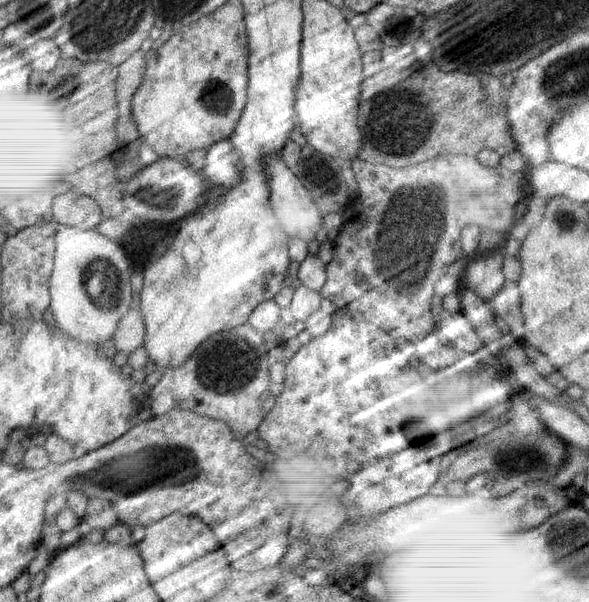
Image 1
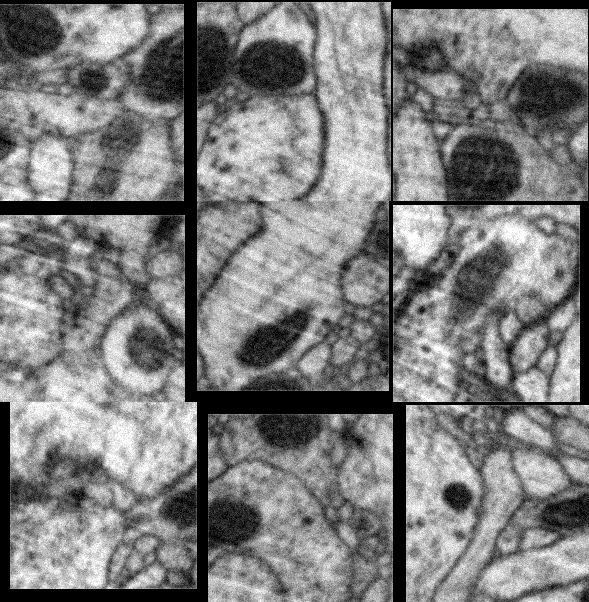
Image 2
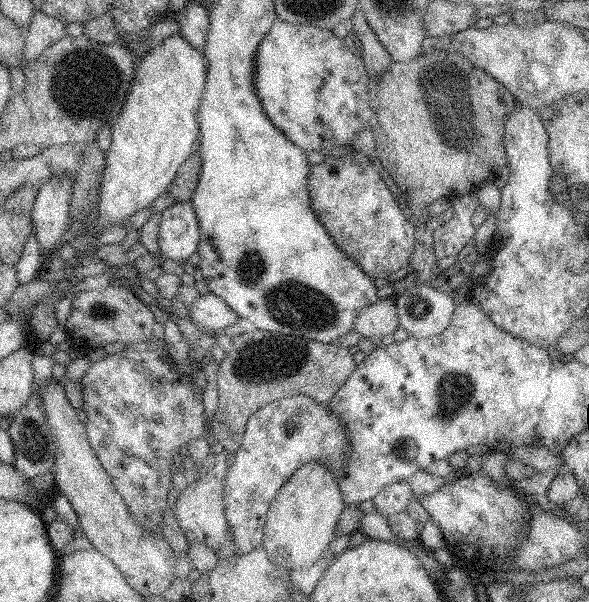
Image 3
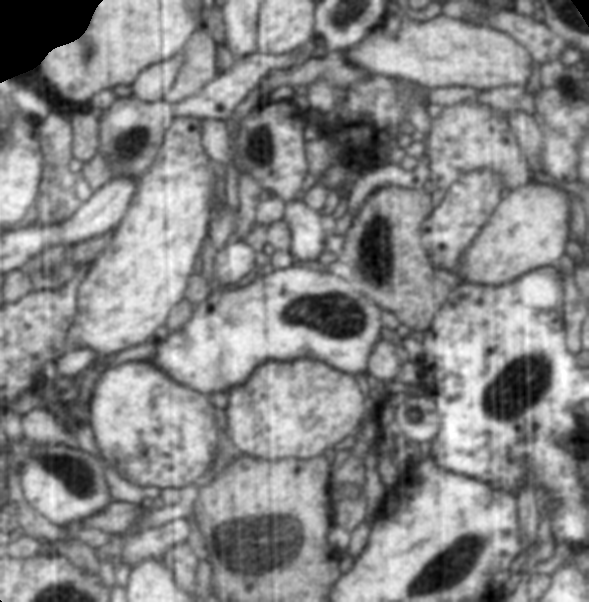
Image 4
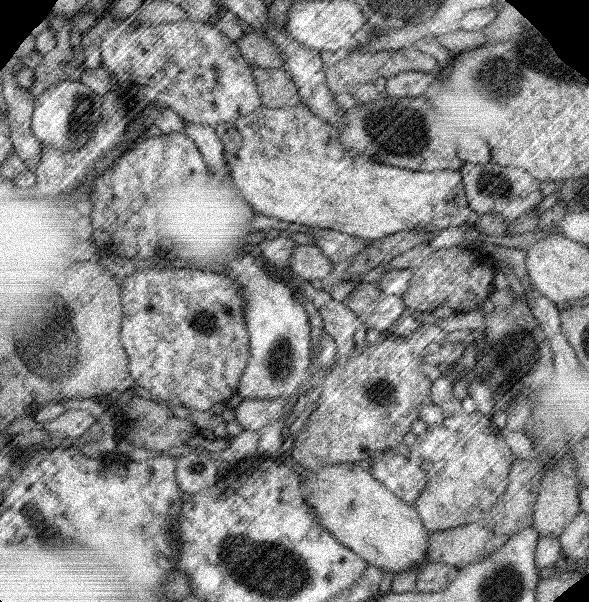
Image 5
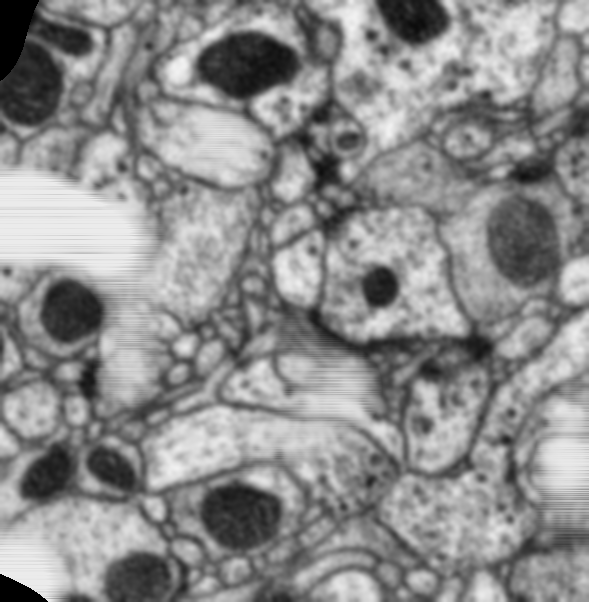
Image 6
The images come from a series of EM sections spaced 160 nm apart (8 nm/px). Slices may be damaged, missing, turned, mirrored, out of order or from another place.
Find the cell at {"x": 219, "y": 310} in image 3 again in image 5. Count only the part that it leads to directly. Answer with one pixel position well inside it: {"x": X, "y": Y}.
{"x": 391, "y": 307}

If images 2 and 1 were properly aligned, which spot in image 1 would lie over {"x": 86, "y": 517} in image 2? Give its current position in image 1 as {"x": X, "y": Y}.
{"x": 14, "y": 485}

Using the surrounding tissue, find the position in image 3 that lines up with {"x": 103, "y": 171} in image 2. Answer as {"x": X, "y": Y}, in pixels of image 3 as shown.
{"x": 463, "y": 116}

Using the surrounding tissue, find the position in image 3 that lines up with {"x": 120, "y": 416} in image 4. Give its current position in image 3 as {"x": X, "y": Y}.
{"x": 270, "y": 61}

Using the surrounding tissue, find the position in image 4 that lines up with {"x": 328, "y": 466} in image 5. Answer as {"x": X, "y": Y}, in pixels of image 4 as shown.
{"x": 440, "y": 284}

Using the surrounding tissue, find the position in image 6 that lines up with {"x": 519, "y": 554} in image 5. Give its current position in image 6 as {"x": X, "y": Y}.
{"x": 20, "y": 126}

